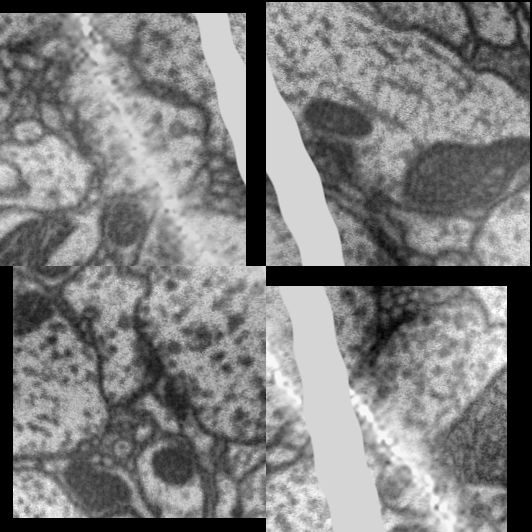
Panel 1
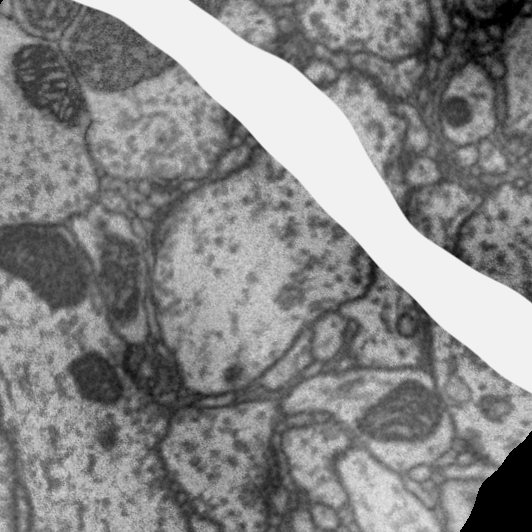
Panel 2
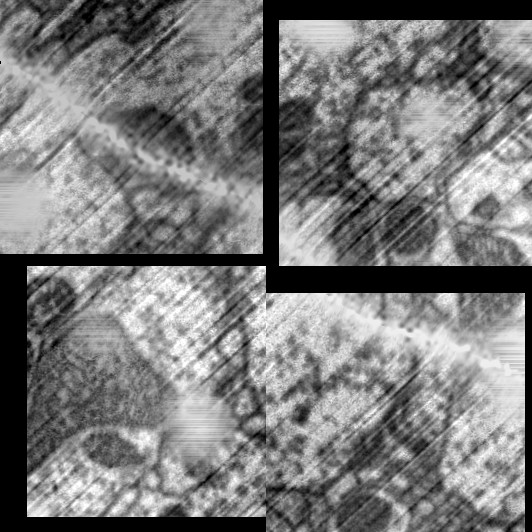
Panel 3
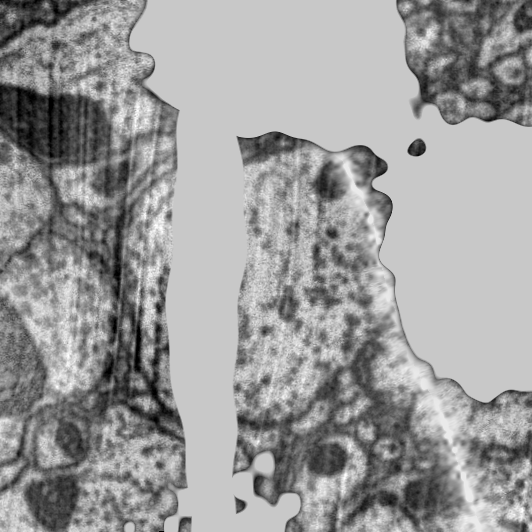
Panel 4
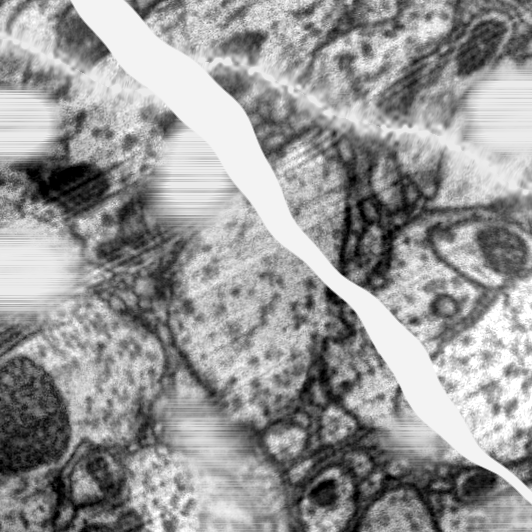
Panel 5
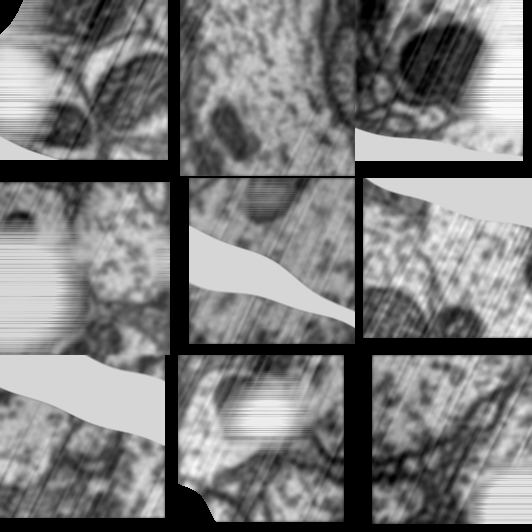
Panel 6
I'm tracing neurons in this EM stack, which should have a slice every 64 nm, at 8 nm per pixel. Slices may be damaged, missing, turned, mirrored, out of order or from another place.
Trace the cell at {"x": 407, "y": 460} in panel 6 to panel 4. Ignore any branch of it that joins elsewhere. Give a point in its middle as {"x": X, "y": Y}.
{"x": 148, "y": 406}

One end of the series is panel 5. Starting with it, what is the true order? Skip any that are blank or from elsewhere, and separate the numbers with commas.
5, 2, 4, 1, 3, 6

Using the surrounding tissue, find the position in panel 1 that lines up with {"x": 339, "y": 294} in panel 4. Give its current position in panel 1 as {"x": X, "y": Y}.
{"x": 189, "y": 298}

